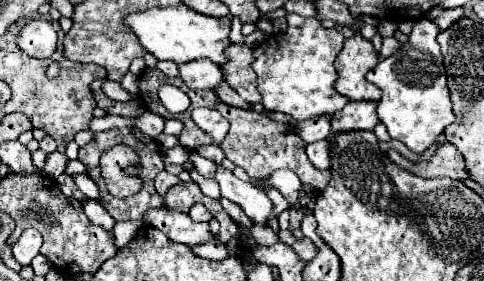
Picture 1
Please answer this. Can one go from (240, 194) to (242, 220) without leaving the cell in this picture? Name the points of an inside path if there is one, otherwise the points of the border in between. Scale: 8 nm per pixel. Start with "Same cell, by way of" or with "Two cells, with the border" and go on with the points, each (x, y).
Two cells, with the border (222, 197), (241, 206), (245, 214), (254, 223)

